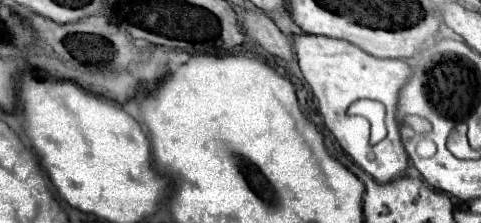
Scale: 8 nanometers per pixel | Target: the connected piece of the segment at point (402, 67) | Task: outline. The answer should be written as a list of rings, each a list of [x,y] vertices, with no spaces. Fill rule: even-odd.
[[[297,34],[291,36],[295,54],[299,58],[301,72],[305,80],[309,82],[313,94],[319,100],[319,112],[323,114],[325,126],[333,132],[333,136],[339,140],[341,148],[365,170],[369,172],[377,182],[389,182],[397,176],[401,176],[407,168],[407,152],[401,144],[399,126],[395,120],[395,108],[397,108],[397,94],[399,88],[409,80],[411,68],[405,60],[383,60],[375,58],[361,48],[353,46],[351,42],[337,40],[337,38],[325,38],[325,36],[313,36],[313,34]],[[359,98],[371,98],[379,100],[387,108],[387,138],[379,144],[369,144],[369,124],[365,118],[349,118],[347,108],[359,100]]]

